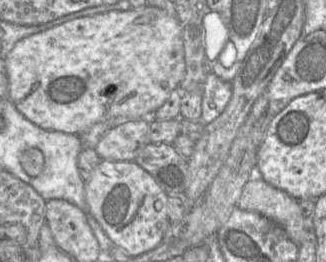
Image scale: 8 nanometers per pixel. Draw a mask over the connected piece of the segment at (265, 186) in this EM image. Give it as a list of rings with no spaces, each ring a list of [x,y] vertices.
[[[254,175],[244,185],[237,207],[259,213],[278,225],[299,246],[306,238],[309,219],[304,217],[297,199]]]

